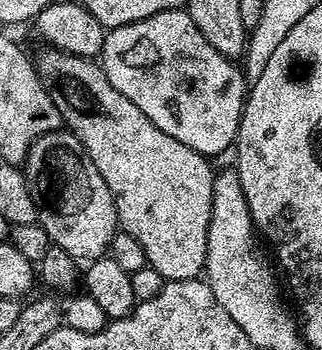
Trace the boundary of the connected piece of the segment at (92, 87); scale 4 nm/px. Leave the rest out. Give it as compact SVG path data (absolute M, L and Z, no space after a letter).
M49 47L43 48L43 50L43 53L36 57L38 78L44 83L48 95L52 95L52 103L56 103L56 111L60 111L63 126L69 132L74 133L76 139L80 139L80 143L88 151L88 159L92 159L92 163L96 163L96 171L100 171L100 175L104 175L104 183L108 183L108 191L112 191L112 199L116 203L121 232L132 235L132 239L136 239L136 243L140 243L140 247L144 247L146 264L151 265L156 271L160 271L160 275L166 282L193 281L201 278L206 267L208 223L212 215L212 187L214 186L215 166L210 166L213 164L201 153L192 151L192 147L184 147L184 143L180 143L180 139L172 139L172 135L164 135L164 131L160 131L160 127L156 127L156 123L152 123L152 119L148 119L148 115L144 115L144 111L140 111L140 107L136 107L136 103L132 103L132 99L120 95L120 91L116 91L116 87L112 87L112 83L108 83L108 75L102 70L101 64L97 60L77 57L71 53L62 53L59 49Z

